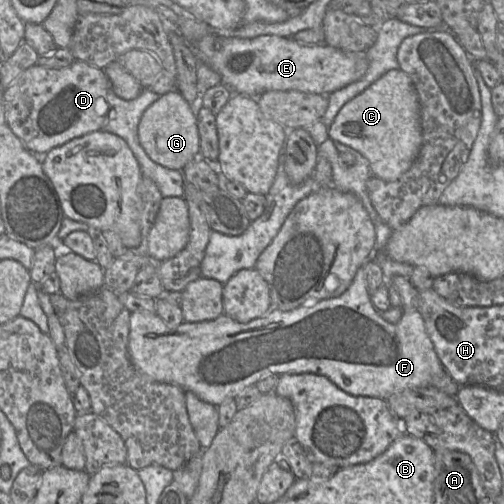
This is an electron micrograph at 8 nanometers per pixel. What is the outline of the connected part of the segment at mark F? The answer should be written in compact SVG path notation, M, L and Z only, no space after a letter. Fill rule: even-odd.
M363 265L358 269L349 288L339 297L312 302L290 311L269 309L268 313L264 316L247 323L237 322L229 316L222 314L214 320L197 323L183 322L175 328L170 328L157 315L157 313L132 312L130 315L128 342L130 359L138 371L152 380L177 385L185 391L193 392L202 401L215 405L216 407L227 399L235 399L246 388L254 386L260 379L268 375L281 376L305 373L321 375L327 377L331 382L349 395L381 398L384 400L387 400L392 394L408 388L434 387L433 381L441 379L441 376L445 373L445 368L441 364L434 349L434 345L426 331L422 315L418 310L403 311L403 316L398 323L389 323L381 317L379 311L374 307L370 295L371 294L367 289L366 273Z

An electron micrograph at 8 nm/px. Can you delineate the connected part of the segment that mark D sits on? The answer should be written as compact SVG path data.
M75 61L64 68L46 68L34 65L25 70L8 88L4 90L4 110L6 122L26 149L32 153L47 153L52 148L86 135L102 130L107 122L110 105L106 92L111 83L104 70L81 61Z

